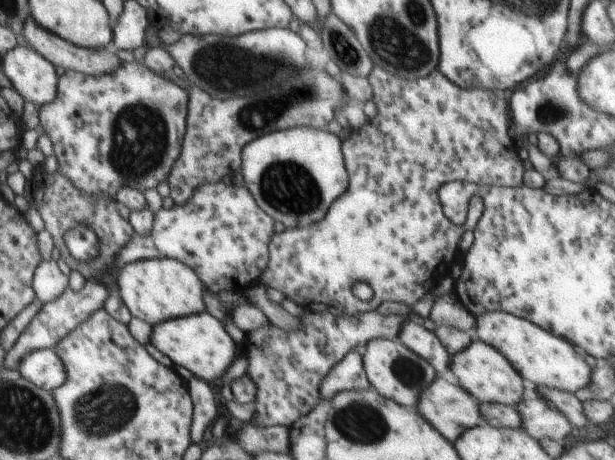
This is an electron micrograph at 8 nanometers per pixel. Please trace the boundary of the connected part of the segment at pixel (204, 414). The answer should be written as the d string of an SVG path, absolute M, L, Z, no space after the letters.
M191 377L187 386L190 390L191 402L194 404L194 420L191 425L192 443L199 444L203 440L205 428L219 415L213 400L213 392L209 384L197 377Z

